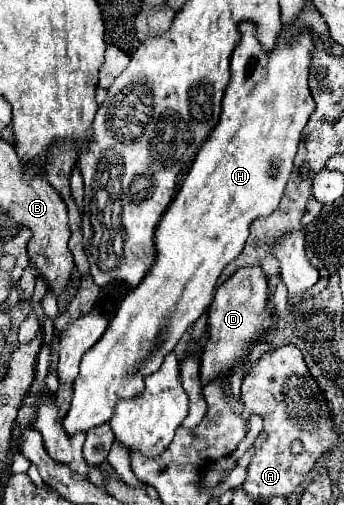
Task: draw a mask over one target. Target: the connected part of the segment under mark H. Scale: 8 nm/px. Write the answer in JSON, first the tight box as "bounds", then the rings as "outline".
{"bounds":[63,23,315,435],"outline":[[[241,23],[239,31],[241,43],[231,57],[231,79],[225,89],[221,119],[199,149],[179,193],[175,195],[157,225],[157,259],[153,267],[149,269],[141,285],[127,293],[105,335],[91,351],[83,355],[83,361],[79,363],[79,375],[73,381],[71,409],[63,419],[63,429],[67,435],[87,433],[93,427],[107,423],[113,417],[119,399],[131,399],[137,397],[137,393],[143,393],[143,379],[161,367],[165,355],[173,351],[187,327],[193,325],[213,301],[217,277],[221,275],[223,267],[243,251],[251,221],[271,215],[277,209],[279,199],[285,191],[301,131],[307,125],[309,115],[315,111],[315,101],[307,85],[307,71],[313,57],[313,41],[305,31],[289,45],[277,43],[271,53],[265,53],[255,37],[253,23]]]}

